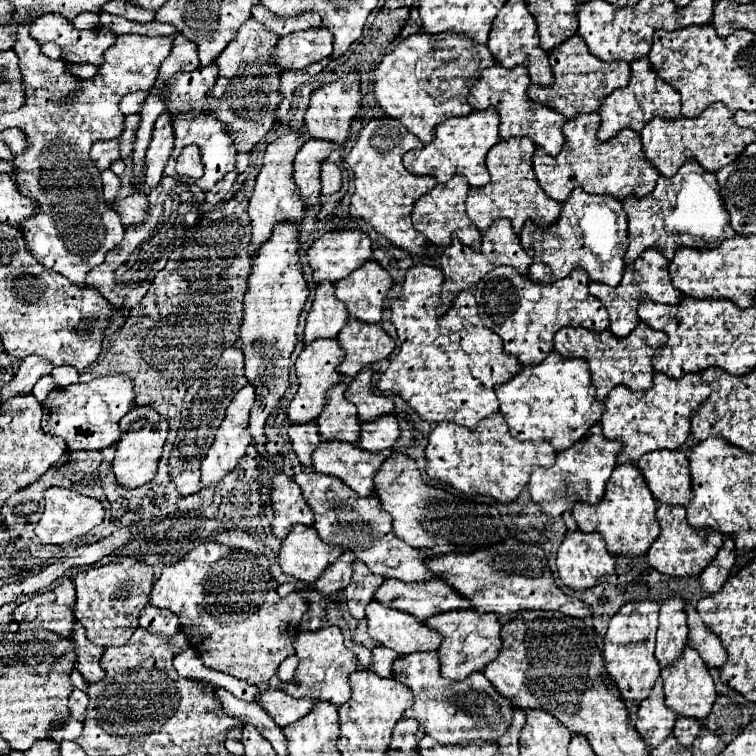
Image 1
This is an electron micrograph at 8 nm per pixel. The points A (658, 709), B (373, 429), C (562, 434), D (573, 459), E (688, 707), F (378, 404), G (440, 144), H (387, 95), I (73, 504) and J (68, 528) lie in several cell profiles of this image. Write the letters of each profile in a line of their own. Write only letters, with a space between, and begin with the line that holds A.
A
B
C
D
E
F
G
H
I J

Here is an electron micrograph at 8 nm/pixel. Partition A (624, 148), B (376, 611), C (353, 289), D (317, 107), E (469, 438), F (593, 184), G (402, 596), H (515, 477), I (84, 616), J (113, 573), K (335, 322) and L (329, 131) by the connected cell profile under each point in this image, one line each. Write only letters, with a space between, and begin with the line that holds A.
A F
B
C
D L
E H
G
I J
K

